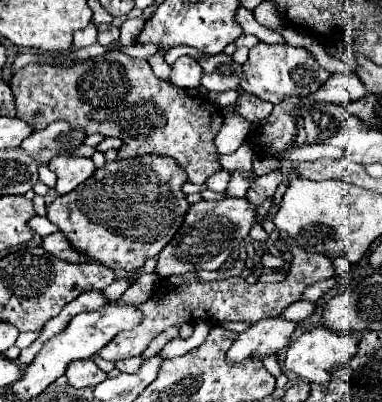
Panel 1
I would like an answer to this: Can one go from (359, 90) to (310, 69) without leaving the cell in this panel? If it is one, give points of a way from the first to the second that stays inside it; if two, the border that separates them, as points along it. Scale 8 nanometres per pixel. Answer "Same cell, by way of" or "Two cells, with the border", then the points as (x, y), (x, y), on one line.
Two cells, with the border (307, 96), (313, 94), (314, 92), (317, 92), (320, 89), (320, 86), (322, 86), (322, 84), (325, 84), (331, 75)

